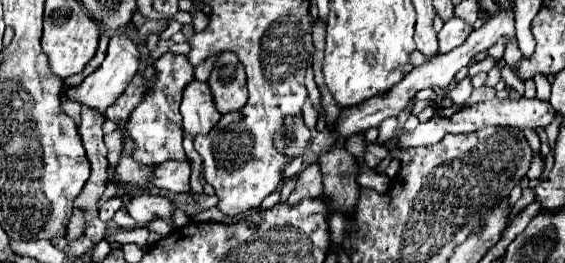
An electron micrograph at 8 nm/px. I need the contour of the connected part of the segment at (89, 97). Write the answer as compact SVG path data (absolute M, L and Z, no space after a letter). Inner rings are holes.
M116 35L116 37L112 37L112 41L108 45L108 53L106 53L102 67L98 71L94 71L94 75L86 77L82 85L70 87L66 91L66 97L70 101L76 101L80 105L94 109L100 115L106 115L106 109L116 103L116 99L124 93L124 89L132 81L132 77L138 73L138 67L140 67L140 53L138 53L136 45L126 35Z

